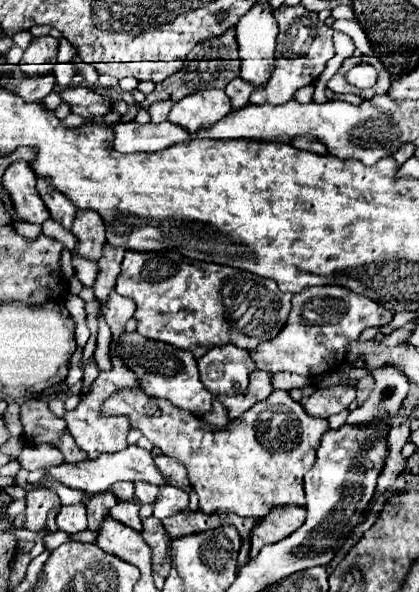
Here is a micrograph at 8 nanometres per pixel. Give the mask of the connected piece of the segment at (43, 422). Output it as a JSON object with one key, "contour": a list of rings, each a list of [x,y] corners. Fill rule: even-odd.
{"contour":[[[37,398],[23,402],[21,424],[27,440],[55,446],[63,454],[65,462],[75,464],[87,460],[88,455],[77,448],[75,440],[71,440],[71,434],[67,432],[67,426],[49,410],[47,402],[39,402]]]}

